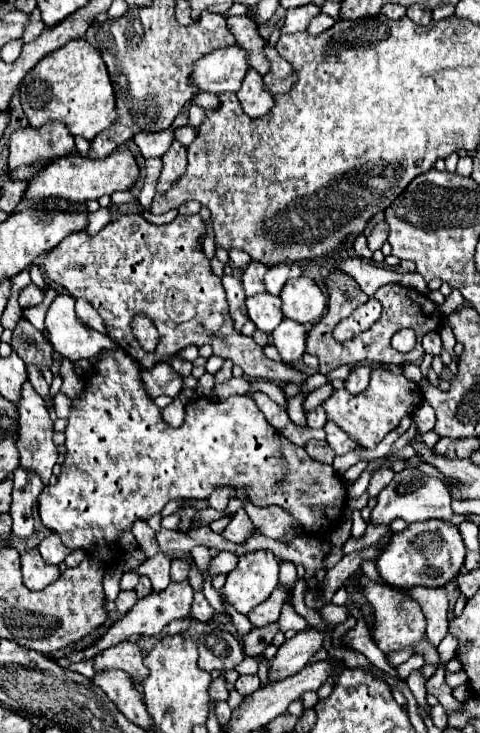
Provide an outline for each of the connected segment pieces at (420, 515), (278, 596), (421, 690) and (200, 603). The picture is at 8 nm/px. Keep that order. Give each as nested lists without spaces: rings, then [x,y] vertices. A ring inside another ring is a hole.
[[[407,468],[401,474],[395,474],[391,484],[385,490],[381,490],[381,494],[377,496],[377,504],[373,508],[371,520],[373,520],[373,524],[389,524],[395,518],[403,518],[407,524],[425,522],[431,518],[451,520],[453,518],[451,496],[449,496],[449,490],[443,484],[443,480],[439,480],[435,476],[427,476],[417,468]]]
[[[275,588],[275,592],[273,592],[263,604],[259,604],[253,612],[247,614],[251,626],[253,626],[253,628],[263,628],[263,626],[267,626],[267,624],[271,624],[271,622],[277,622],[277,620],[279,620],[281,606],[283,606],[285,602],[289,602],[289,596],[291,596],[291,594],[289,594],[287,590]]]
[[[413,670],[413,672],[407,676],[407,686],[409,686],[409,690],[411,690],[413,696],[417,698],[417,702],[429,712],[431,708],[429,708],[427,702],[425,702],[425,694],[427,694],[425,682],[427,682],[427,678],[421,674],[421,670]]]
[[[195,592],[195,600],[193,600],[193,608],[191,608],[191,616],[197,618],[197,620],[203,620],[203,622],[213,620],[215,610],[209,606],[207,598],[203,596],[203,592]]]

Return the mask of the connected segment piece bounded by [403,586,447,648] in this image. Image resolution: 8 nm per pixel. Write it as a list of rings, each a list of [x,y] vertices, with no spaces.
[[[405,588],[409,596],[417,598],[423,614],[427,618],[427,640],[437,648],[439,642],[447,636],[447,596],[443,588]]]

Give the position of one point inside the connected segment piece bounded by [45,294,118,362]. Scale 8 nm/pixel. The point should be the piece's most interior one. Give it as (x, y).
(69, 336)

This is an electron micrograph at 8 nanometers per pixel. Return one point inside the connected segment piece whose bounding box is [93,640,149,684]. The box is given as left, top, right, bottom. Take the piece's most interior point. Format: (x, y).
(127, 657)

